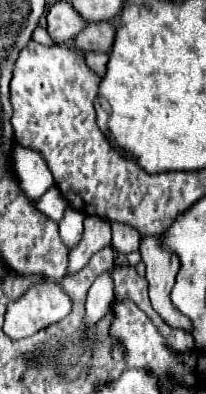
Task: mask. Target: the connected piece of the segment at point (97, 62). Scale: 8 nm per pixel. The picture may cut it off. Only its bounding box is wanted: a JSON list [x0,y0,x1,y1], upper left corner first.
[86,53,108,75]

